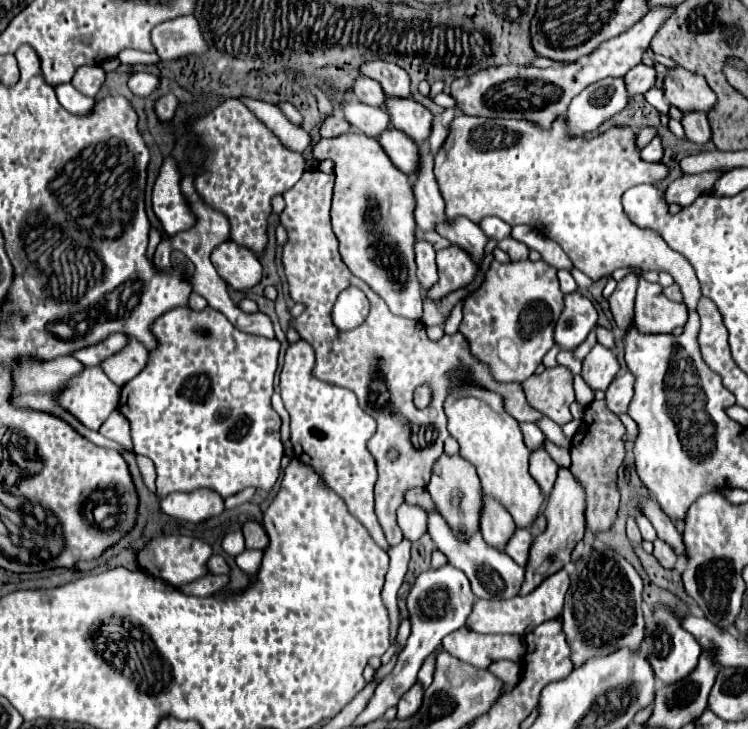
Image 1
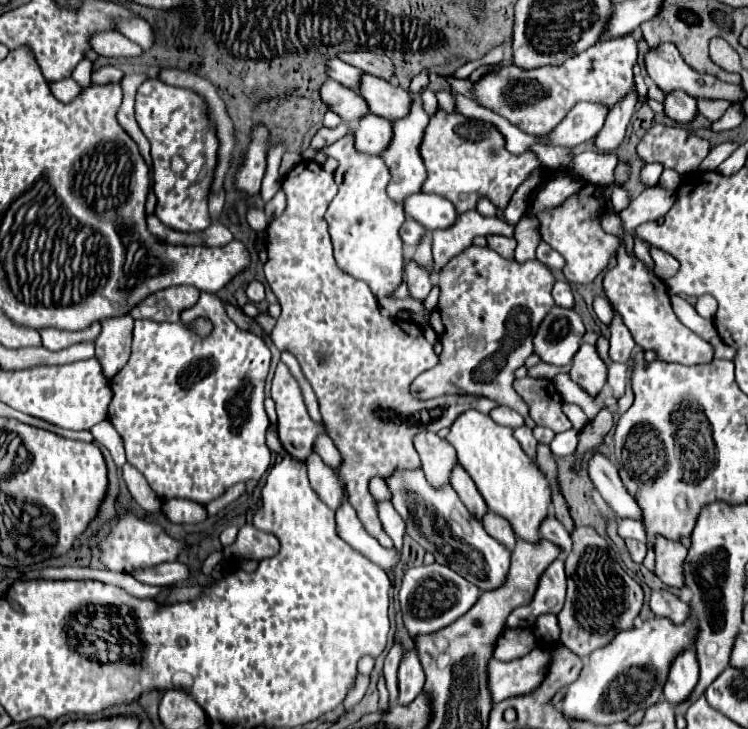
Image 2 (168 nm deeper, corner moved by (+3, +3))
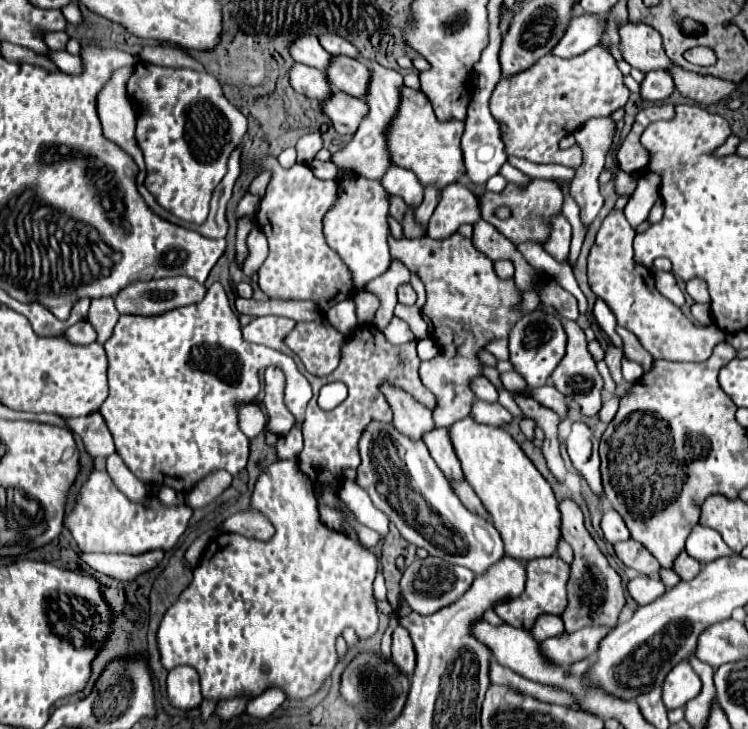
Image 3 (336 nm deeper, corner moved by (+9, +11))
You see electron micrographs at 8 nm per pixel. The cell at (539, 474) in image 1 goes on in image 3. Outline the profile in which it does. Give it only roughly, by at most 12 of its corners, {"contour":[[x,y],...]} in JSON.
{"contour":[[475,400],[471,416],[479,424],[501,426],[513,416],[499,402]]}

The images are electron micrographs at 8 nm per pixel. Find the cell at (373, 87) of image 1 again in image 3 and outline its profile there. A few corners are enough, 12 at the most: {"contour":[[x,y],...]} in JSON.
{"contour":[[299,36],[291,44],[291,58],[325,70],[331,56],[317,36]]}

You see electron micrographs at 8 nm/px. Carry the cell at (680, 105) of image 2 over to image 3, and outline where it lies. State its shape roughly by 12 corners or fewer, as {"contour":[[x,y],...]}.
{"contour":[[647,72],[641,82],[645,100],[665,100],[675,90],[667,72]]}

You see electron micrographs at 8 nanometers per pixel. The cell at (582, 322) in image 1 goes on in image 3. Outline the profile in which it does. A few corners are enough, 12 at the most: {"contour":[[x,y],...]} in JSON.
{"contour":[[537,308],[511,328],[509,362],[529,388],[565,356],[559,318]]}

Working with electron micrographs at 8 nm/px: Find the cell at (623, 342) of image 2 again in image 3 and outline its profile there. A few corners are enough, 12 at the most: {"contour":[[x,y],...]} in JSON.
{"contour":[[615,346],[607,348],[605,362],[615,384],[623,382],[621,356]]}

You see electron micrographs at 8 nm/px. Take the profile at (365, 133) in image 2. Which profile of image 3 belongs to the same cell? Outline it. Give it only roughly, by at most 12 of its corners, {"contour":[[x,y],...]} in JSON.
{"contour":[[331,92],[321,112],[341,134],[355,134],[367,114],[361,98]]}

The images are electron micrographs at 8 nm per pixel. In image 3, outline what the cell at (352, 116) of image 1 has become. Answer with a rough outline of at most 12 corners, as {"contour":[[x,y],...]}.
{"contour":[[291,66],[291,88],[323,102],[331,88],[317,68]]}

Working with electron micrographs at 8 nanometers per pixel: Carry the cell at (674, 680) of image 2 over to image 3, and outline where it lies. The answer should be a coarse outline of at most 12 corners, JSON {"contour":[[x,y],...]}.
{"contour":[[681,662],[665,678],[663,704],[683,708],[701,692],[699,676]]}

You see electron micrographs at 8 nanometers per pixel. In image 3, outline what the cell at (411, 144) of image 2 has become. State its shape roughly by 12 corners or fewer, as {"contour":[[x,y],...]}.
{"contour":[[367,60],[369,112],[337,166],[381,180],[391,164],[385,128],[399,108],[403,76]]}

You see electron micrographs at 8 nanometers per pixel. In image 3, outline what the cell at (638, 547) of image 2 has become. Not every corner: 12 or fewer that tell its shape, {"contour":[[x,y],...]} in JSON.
{"contour":[[635,540],[617,542],[615,554],[639,574],[657,576],[661,566]]}

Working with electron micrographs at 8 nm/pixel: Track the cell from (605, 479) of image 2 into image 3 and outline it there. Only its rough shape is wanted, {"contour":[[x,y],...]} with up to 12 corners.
{"contour":[[573,422],[567,454],[589,488],[603,496],[595,438]]}

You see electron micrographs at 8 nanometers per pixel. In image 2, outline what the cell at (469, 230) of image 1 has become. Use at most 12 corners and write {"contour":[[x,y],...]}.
{"contour":[[419,192],[405,212],[427,230],[451,228],[459,214],[441,196]]}

